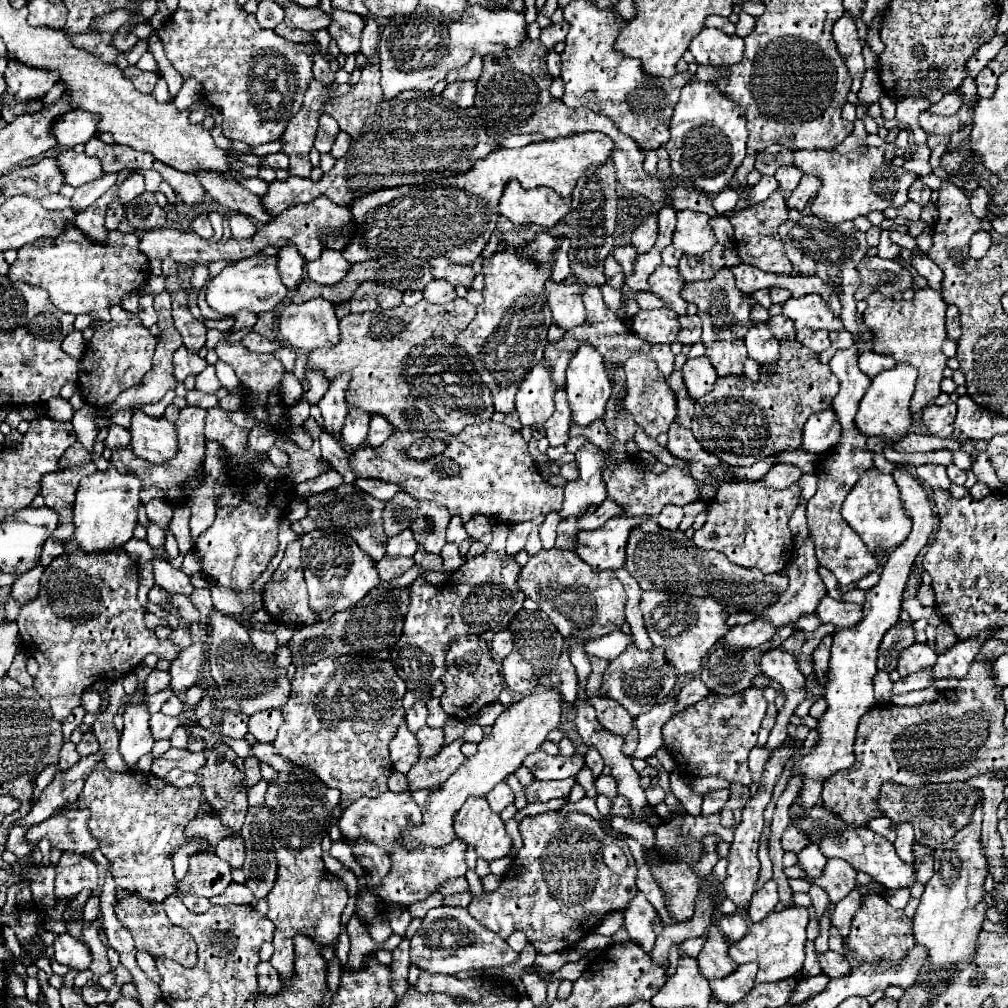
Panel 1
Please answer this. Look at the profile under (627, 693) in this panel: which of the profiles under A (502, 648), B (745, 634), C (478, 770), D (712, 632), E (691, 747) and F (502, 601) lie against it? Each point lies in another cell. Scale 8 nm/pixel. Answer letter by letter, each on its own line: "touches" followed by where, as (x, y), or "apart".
A: apart
B: apart
C: apart
D: touches (667, 661)
E: apart
F: apart

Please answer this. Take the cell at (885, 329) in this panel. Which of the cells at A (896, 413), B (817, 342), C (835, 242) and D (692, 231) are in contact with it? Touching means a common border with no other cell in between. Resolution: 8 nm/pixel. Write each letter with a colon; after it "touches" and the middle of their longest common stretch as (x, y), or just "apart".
A: touches (914, 384)
B: apart
C: touches (867, 328)
D: apart

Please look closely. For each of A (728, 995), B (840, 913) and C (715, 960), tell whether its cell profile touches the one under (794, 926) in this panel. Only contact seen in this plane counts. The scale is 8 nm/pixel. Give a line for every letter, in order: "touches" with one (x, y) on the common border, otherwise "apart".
A: touches (757, 968)
B: apart
C: touches (730, 958)

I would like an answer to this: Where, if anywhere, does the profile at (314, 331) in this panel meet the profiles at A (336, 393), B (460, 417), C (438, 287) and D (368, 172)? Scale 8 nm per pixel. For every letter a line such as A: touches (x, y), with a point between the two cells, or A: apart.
A: apart
B: touches (331, 345)
C: apart
D: apart

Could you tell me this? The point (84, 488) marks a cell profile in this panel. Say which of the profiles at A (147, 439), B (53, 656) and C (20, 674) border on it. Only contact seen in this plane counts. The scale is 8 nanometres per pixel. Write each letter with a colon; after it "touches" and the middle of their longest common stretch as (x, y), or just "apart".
A: apart
B: touches (91, 551)
C: apart

